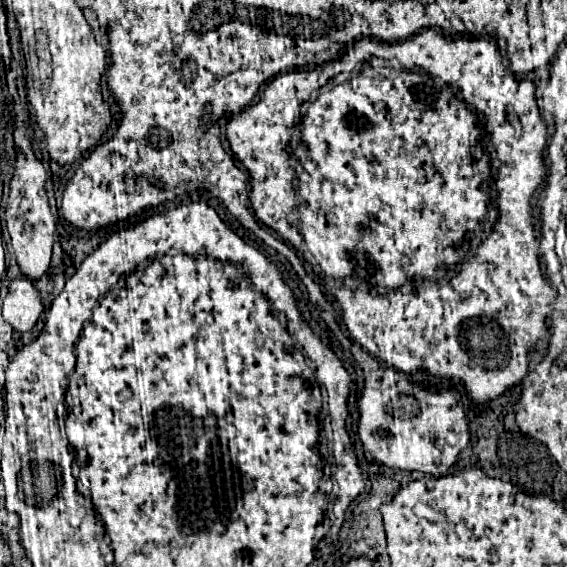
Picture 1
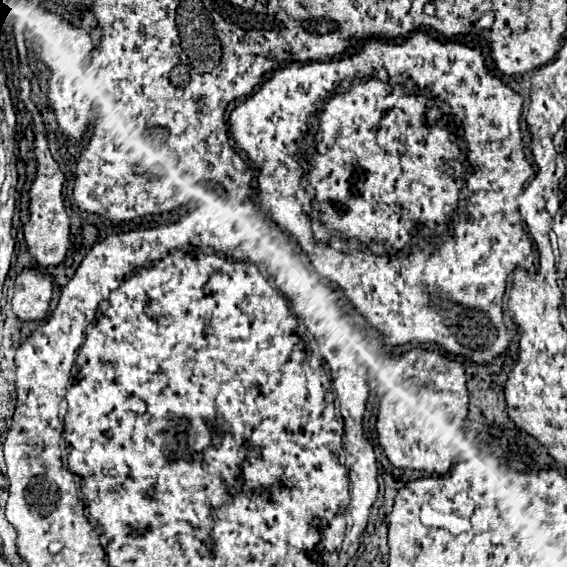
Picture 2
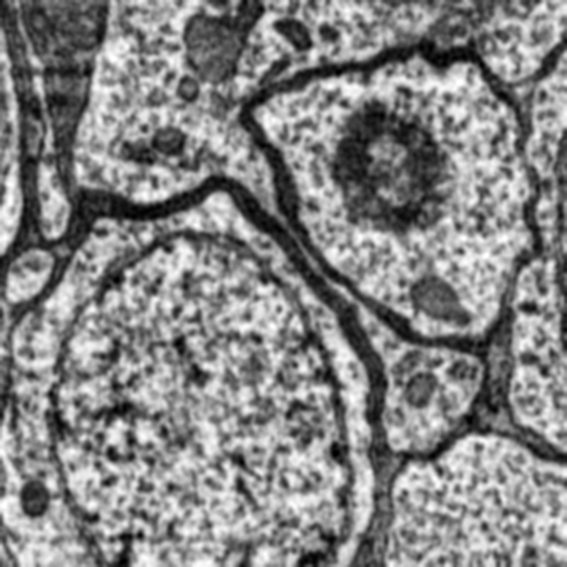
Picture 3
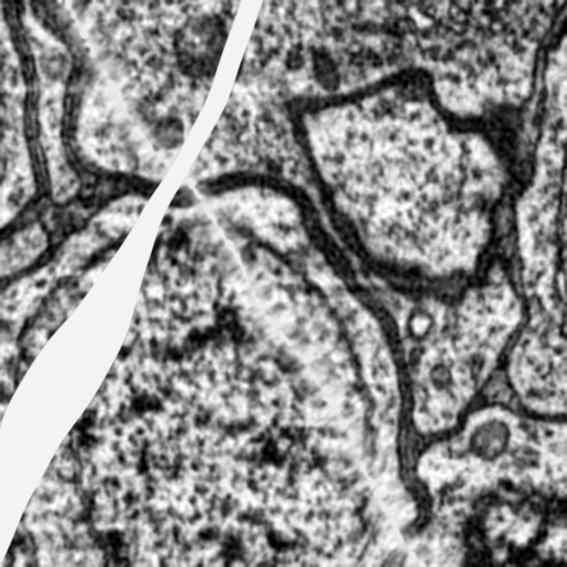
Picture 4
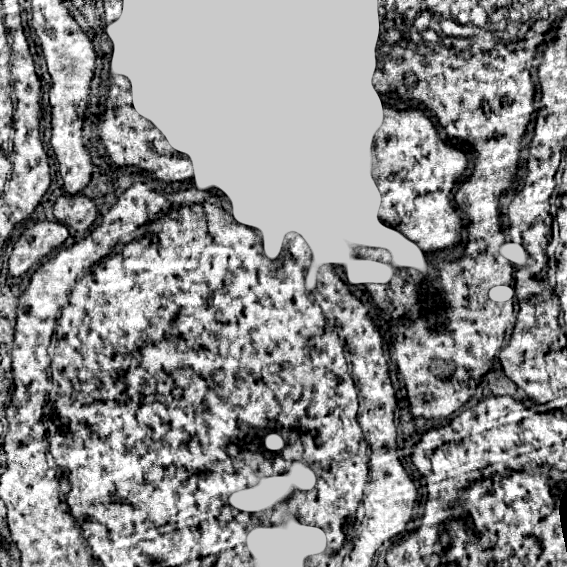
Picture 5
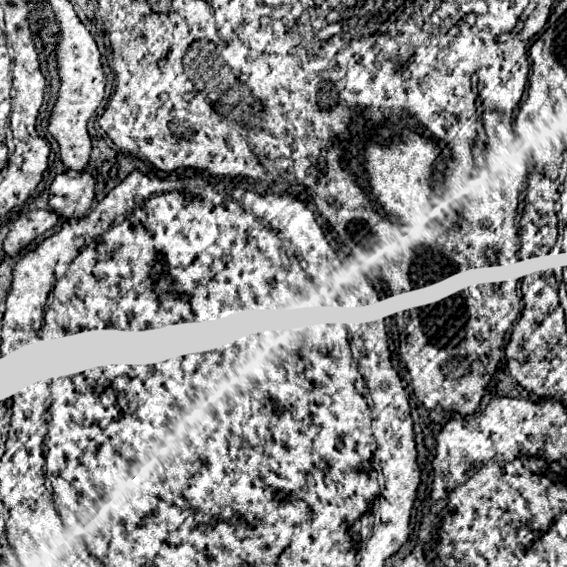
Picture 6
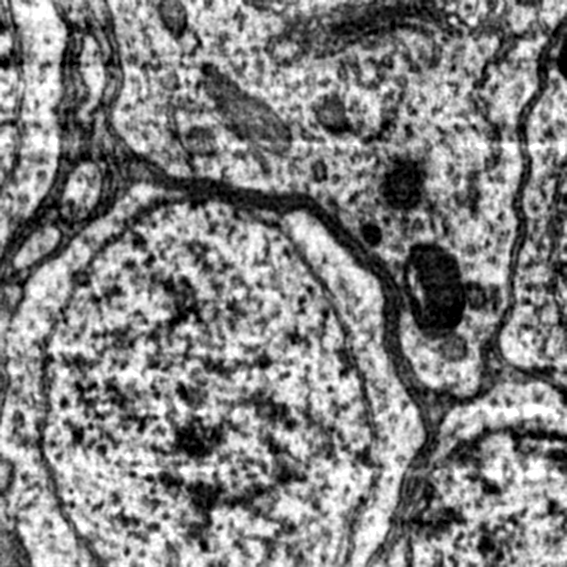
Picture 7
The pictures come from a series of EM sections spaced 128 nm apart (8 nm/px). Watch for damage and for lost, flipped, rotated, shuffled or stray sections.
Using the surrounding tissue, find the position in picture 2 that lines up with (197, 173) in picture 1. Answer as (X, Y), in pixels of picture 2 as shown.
(189, 170)

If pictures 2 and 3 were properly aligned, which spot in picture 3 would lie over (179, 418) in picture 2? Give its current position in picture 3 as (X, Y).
(173, 412)

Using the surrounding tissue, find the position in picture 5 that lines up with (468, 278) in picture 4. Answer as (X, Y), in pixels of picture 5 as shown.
(458, 277)

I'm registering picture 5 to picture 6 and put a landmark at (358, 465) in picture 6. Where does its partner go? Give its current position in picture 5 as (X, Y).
(350, 455)

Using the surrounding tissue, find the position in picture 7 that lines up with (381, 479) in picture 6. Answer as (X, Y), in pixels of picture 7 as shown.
(373, 469)

